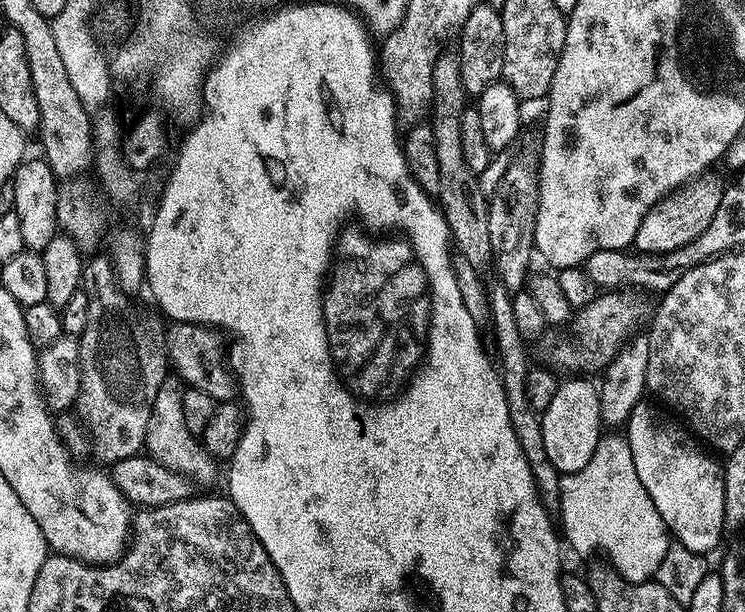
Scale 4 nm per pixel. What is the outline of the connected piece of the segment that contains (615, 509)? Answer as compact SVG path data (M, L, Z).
M618 434L601 439L597 449L594 450L594 456L582 470L561 475L558 524L567 547L569 544L578 555L588 556L591 552L601 552L616 567L613 568L615 575L621 576L629 584L646 584L655 577L662 558L666 556L670 533L662 522L662 514L658 514L650 494L646 494L646 486L642 486L638 470L634 470L634 458L630 454L627 439L623 435L614 435Z

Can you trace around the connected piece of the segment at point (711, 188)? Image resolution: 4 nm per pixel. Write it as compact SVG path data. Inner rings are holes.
M697 176L688 187L665 197L645 214L638 226L638 234L634 234L632 239L637 253L645 256L664 256L667 252L673 252L694 242L694 238L698 238L698 234L702 234L702 230L710 226L710 218L714 218L714 210L718 210L718 202L722 202L724 193L724 188L718 186L711 176Z

